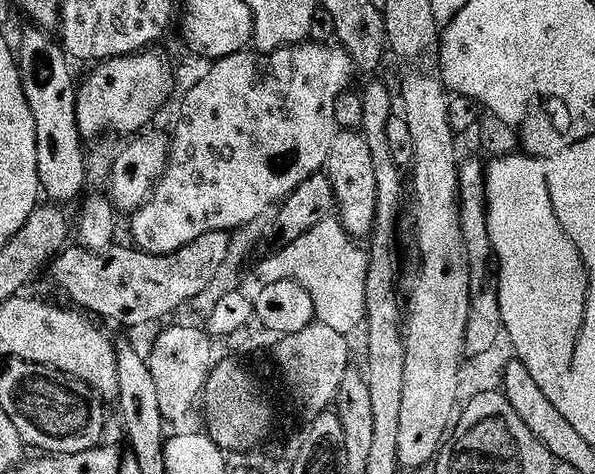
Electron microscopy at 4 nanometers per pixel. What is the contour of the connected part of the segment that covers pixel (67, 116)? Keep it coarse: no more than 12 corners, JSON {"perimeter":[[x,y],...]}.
{"perimeter":[[35,25],[18,43],[38,177],[53,204],[88,182],[78,79]]}

